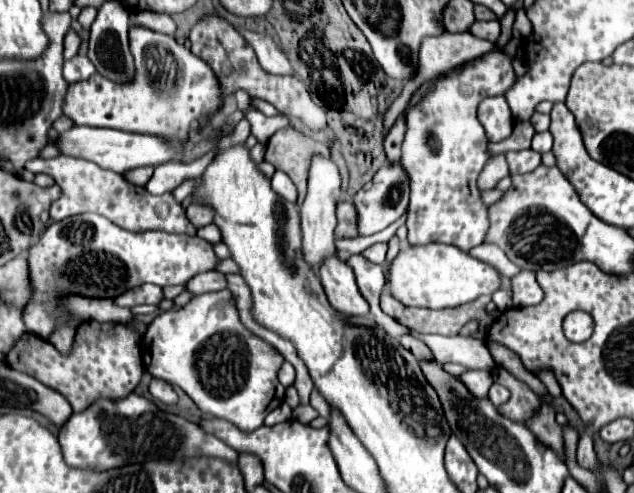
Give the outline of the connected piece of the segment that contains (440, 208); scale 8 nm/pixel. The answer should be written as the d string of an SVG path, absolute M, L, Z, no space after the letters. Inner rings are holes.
M491 51L483 58L469 62L461 72L447 72L447 78L437 82L431 92L407 112L407 132L401 152L401 162L411 178L411 204L407 210L407 240L411 246L423 246L431 242L453 244L465 252L485 242L489 230L489 206L481 200L481 192L477 188L477 178L489 158L489 140L481 122L477 120L477 106L487 96L505 94L515 82L513 58L501 51Z

